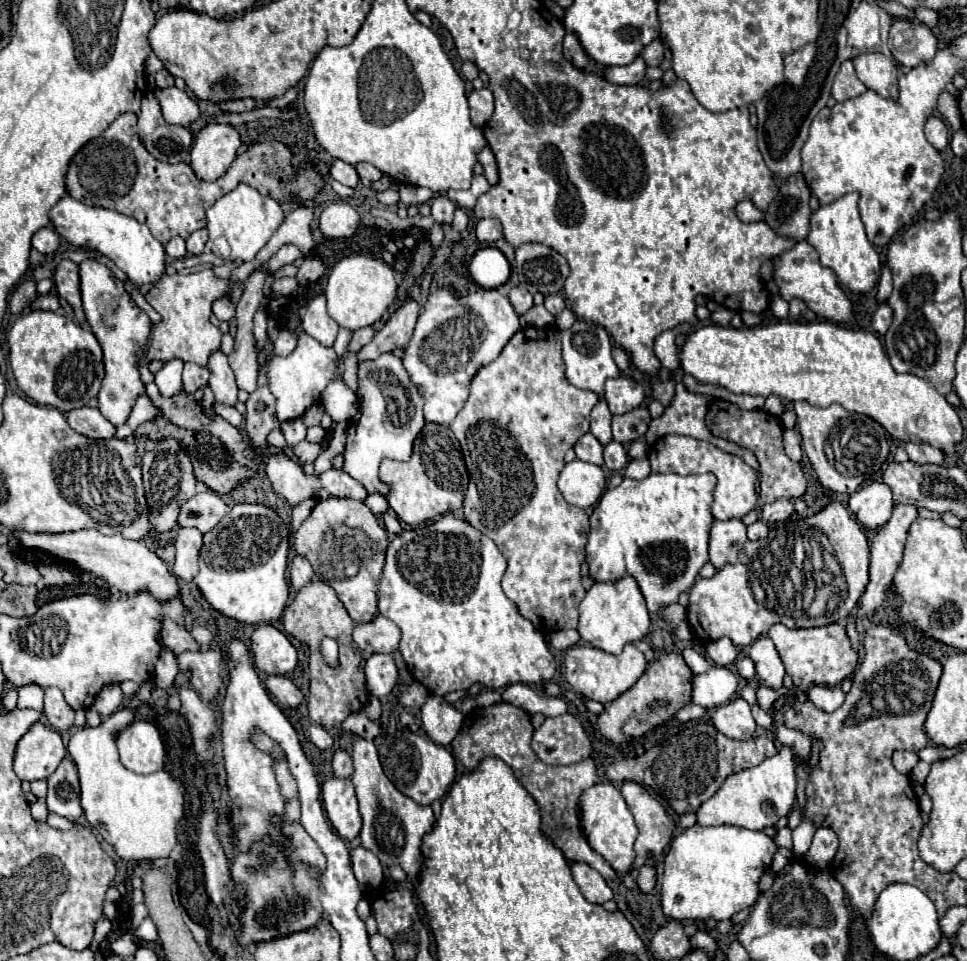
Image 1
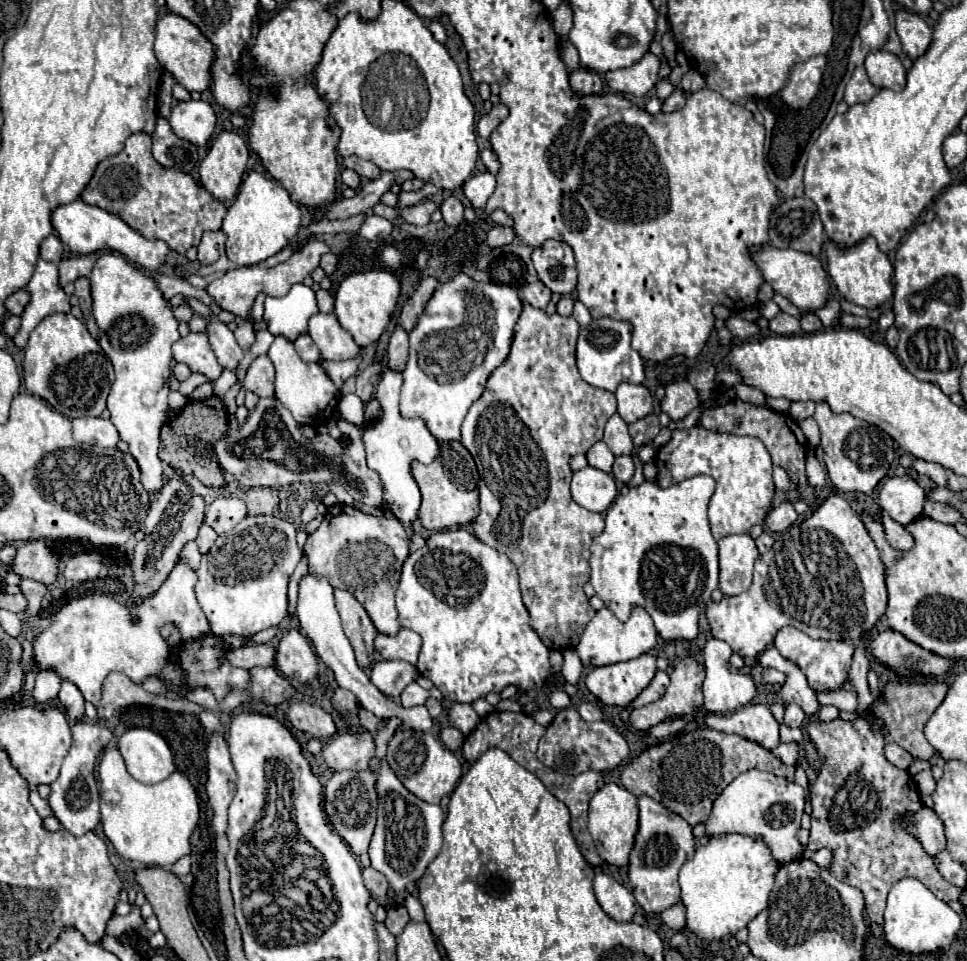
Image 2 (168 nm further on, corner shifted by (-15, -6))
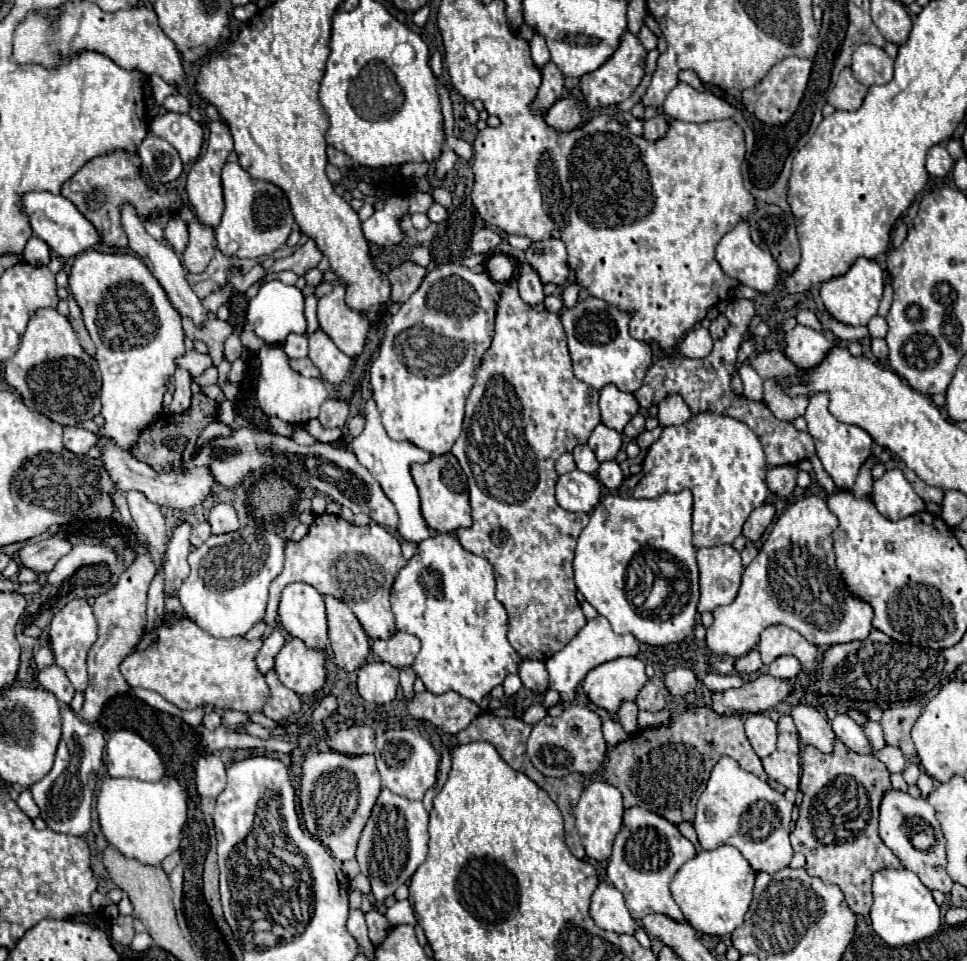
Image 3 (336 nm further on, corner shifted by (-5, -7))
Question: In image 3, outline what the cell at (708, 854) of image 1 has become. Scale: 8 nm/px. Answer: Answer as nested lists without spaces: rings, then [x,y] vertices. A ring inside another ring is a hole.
[[[720,846],[710,852],[704,850],[688,860],[674,876],[670,890],[694,930],[712,936],[730,936],[742,924],[750,906],[754,878],[756,872],[734,846]]]

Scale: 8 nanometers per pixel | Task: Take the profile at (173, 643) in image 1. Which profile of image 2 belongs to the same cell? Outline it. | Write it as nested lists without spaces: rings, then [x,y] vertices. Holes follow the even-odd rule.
[[[244,645],[240,649],[230,649],[228,653],[224,653],[222,659],[234,667],[252,669],[256,665],[262,665],[262,667],[274,665],[272,655],[274,655],[274,647],[270,645]]]

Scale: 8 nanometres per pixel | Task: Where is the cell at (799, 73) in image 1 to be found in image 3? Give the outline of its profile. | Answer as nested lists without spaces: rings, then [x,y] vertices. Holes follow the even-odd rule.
[[[788,56],[782,62],[774,64],[772,70],[756,86],[742,90],[740,102],[744,104],[744,108],[750,114],[754,114],[760,122],[764,122],[768,126],[786,124],[792,118],[792,114],[796,112],[796,108],[804,96],[804,90],[806,90],[808,78],[810,78],[810,68],[812,68],[812,62],[808,58]]]

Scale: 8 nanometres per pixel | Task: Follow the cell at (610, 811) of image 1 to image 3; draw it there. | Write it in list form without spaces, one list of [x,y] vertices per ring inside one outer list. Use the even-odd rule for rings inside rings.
[[[592,782],[584,788],[574,814],[576,814],[576,830],[580,834],[586,856],[594,858],[598,862],[610,858],[614,836],[618,834],[618,828],[622,826],[622,814],[624,814],[622,794],[606,782]],[[586,842],[588,842],[588,848],[586,848]]]

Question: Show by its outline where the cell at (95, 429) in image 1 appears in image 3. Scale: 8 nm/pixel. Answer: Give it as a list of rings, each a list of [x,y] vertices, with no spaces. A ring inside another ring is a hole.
[[[68,426],[64,428],[64,448],[74,454],[86,454],[94,446],[94,432]]]

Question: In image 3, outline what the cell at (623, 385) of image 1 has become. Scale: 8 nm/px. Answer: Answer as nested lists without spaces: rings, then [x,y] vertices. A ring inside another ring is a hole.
[[[612,384],[602,388],[598,408],[600,408],[602,424],[606,424],[616,432],[622,432],[624,426],[630,422],[630,418],[640,410],[632,394],[618,392],[618,388],[614,388]]]

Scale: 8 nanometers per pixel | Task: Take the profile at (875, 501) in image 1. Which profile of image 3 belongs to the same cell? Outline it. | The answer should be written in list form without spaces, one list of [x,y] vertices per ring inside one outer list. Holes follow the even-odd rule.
[[[886,470],[880,480],[874,480],[872,500],[882,516],[888,520],[900,520],[916,512],[926,510],[924,500],[914,492],[902,470]]]

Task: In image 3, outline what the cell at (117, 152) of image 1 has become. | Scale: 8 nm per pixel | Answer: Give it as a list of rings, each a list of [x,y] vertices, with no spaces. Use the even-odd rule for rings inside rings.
[[[114,152],[108,156],[98,156],[90,160],[86,166],[82,166],[60,190],[64,198],[68,198],[86,220],[92,222],[92,226],[100,234],[100,244],[108,248],[124,248],[126,246],[126,234],[122,232],[122,224],[118,220],[118,208],[120,204],[134,204],[138,208],[138,214],[146,220],[154,210],[168,210],[176,212],[178,204],[182,204],[180,196],[176,192],[158,194],[140,176],[140,168],[136,168],[130,162],[130,152]]]

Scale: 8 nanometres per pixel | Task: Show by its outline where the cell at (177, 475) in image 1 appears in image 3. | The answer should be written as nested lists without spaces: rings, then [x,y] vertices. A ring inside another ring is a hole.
[[[144,552],[134,560],[130,568],[126,568],[120,574],[114,588],[96,596],[96,602],[92,608],[98,620],[98,640],[92,644],[88,652],[88,688],[84,690],[84,706],[82,706],[82,718],[90,724],[98,720],[104,702],[116,696],[116,688],[130,690],[128,682],[120,674],[120,660],[122,656],[128,656],[134,650],[134,646],[144,634],[146,592],[152,578],[154,578],[154,562],[150,560],[150,552]]]

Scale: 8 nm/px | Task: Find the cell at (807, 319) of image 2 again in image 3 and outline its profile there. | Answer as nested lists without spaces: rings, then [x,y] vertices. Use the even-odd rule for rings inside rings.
[[[798,324],[794,330],[786,332],[784,340],[786,340],[786,348],[784,348],[786,358],[792,360],[802,370],[810,370],[810,368],[818,366],[834,346],[820,332],[806,328],[802,324]]]

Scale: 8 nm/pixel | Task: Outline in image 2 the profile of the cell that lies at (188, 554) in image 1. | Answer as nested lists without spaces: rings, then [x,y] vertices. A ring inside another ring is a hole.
[[[202,525],[200,527],[200,533],[198,533],[198,537],[196,537],[196,545],[198,545],[198,549],[200,549],[200,553],[202,555],[206,555],[208,553],[208,549],[212,547],[212,543],[216,541],[216,531],[212,531],[212,527],[208,527],[208,525]]]

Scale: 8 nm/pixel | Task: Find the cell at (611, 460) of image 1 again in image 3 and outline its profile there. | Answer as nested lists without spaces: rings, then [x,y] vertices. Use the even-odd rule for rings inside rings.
[[[614,460],[602,462],[596,476],[598,476],[600,484],[604,484],[608,490],[616,490],[616,488],[622,484],[622,480],[624,480],[622,470],[620,470],[620,466],[618,466]]]

